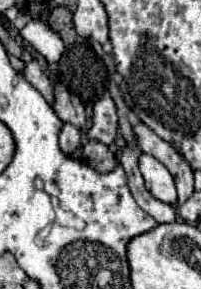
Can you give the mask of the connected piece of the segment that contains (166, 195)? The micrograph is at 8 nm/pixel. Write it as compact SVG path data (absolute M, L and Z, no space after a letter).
M141 154L139 156L139 170L145 178L145 186L149 188L149 192L157 200L161 200L165 204L175 204L177 192L175 192L173 176L157 158L153 158L149 154Z

